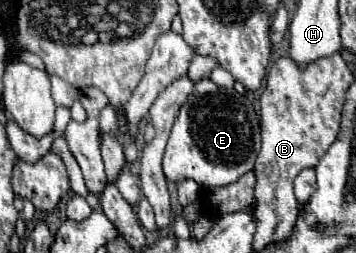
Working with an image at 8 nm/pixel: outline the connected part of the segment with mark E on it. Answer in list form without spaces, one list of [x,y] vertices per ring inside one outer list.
[[[202,79],[196,83],[190,99],[182,105],[176,125],[172,125],[162,159],[162,171],[172,183],[194,179],[202,187],[224,187],[254,169],[258,151],[260,125],[250,99],[234,89],[224,89]]]

